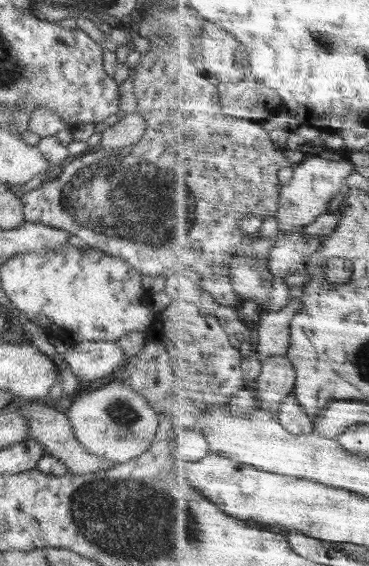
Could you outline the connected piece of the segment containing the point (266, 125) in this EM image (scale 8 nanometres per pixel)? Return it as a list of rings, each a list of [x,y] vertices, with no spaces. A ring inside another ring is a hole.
[[[174,27],[171,29],[166,28],[152,28],[150,30],[147,30],[147,39],[150,41],[150,47],[149,51],[144,55],[140,56],[140,62],[132,66],[131,69],[136,71],[135,81],[134,83],[134,93],[135,97],[137,97],[137,110],[135,112],[139,113],[144,120],[146,121],[146,124],[148,125],[146,127],[146,132],[144,133],[144,136],[141,136],[141,140],[138,141],[138,144],[132,144],[127,147],[123,148],[117,148],[115,150],[113,149],[103,149],[100,147],[97,147],[96,149],[89,150],[85,152],[84,154],[81,154],[79,158],[75,158],[72,162],[69,164],[65,164],[65,166],[60,170],[59,173],[57,173],[57,176],[54,176],[53,179],[46,179],[39,188],[35,188],[33,191],[27,192],[26,194],[22,195],[21,198],[19,198],[21,205],[23,206],[23,216],[25,217],[26,221],[29,222],[36,222],[41,223],[53,228],[57,228],[59,230],[64,230],[70,233],[71,235],[74,234],[77,236],[77,238],[81,238],[81,240],[85,241],[91,248],[97,249],[98,251],[105,252],[109,256],[115,256],[117,258],[120,258],[121,260],[124,260],[131,268],[134,268],[141,276],[154,276],[161,284],[165,282],[166,280],[170,279],[171,277],[190,277],[195,283],[199,283],[206,291],[209,291],[209,293],[213,294],[213,296],[219,301],[219,303],[225,305],[225,306],[237,306],[239,304],[243,303],[243,299],[237,294],[236,288],[231,282],[231,262],[233,262],[233,258],[235,258],[235,250],[238,248],[242,243],[247,241],[247,238],[244,234],[244,229],[241,228],[241,222],[244,222],[245,217],[248,217],[249,215],[255,215],[255,216],[261,216],[264,219],[271,218],[271,216],[278,216],[278,213],[281,209],[281,192],[284,190],[284,185],[282,176],[280,174],[281,170],[283,168],[289,168],[294,167],[295,164],[285,156],[285,149],[278,145],[275,141],[272,140],[272,137],[270,136],[270,132],[273,130],[289,130],[291,132],[297,131],[302,124],[296,125],[295,122],[301,122],[300,119],[298,121],[295,119],[295,117],[288,117],[288,113],[278,113],[274,116],[272,116],[269,119],[265,120],[258,120],[258,119],[247,119],[247,118],[237,118],[237,116],[229,116],[229,112],[225,112],[225,104],[221,104],[221,88],[218,88],[217,81],[213,79],[209,74],[204,72],[199,67],[199,46],[198,42],[196,40],[196,37],[194,35],[194,32],[188,28],[178,28]]]

